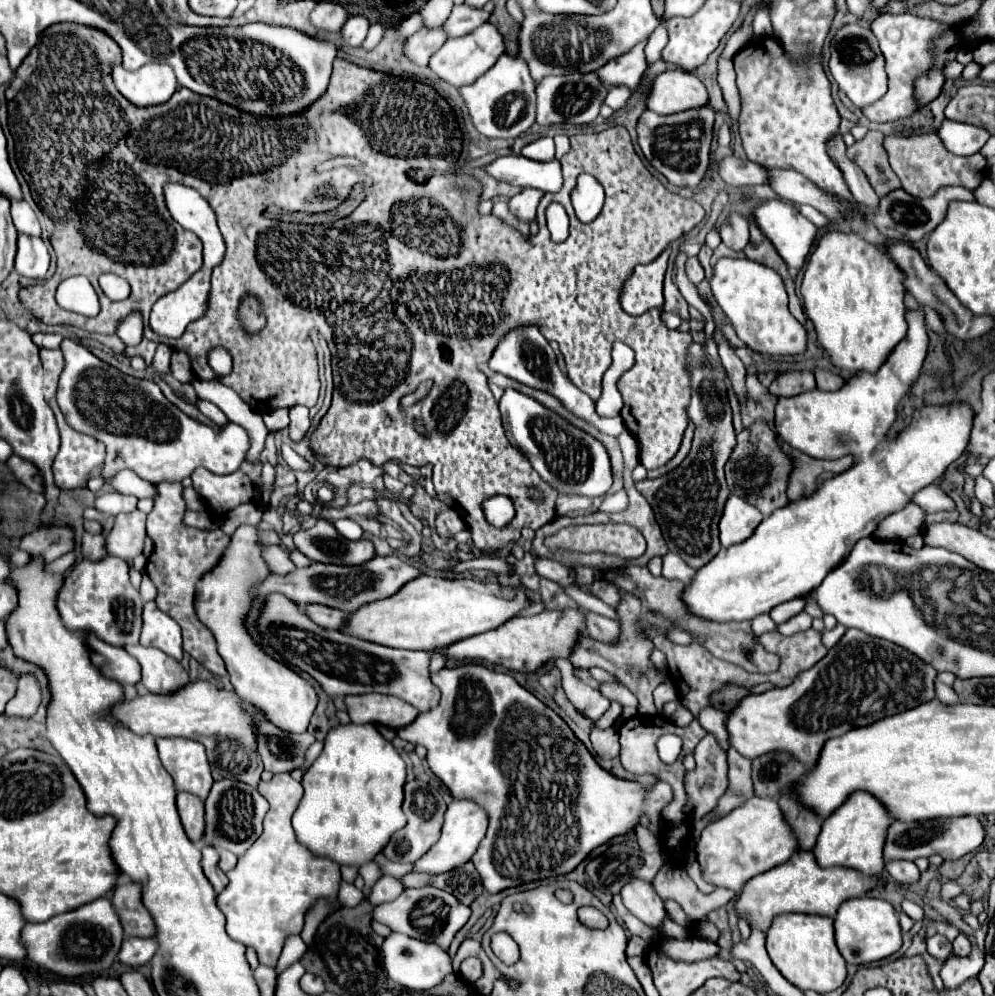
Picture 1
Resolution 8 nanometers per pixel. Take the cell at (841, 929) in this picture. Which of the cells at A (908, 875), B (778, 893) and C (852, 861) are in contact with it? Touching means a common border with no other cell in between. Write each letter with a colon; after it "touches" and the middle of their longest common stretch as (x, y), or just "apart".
A: apart
B: touches (848, 899)
C: apart

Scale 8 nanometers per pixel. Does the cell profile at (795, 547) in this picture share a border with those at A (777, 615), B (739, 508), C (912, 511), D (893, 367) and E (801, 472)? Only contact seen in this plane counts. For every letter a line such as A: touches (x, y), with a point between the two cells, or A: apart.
A: touches (786, 601)
B: touches (747, 538)
C: touches (888, 515)
D: touches (873, 452)
E: touches (808, 495)

